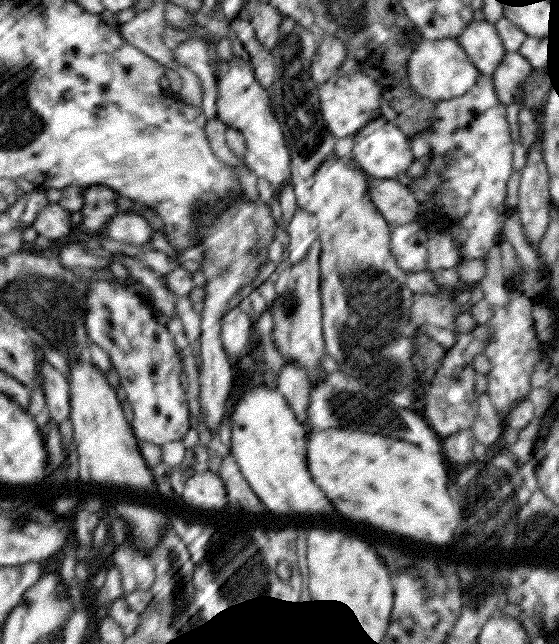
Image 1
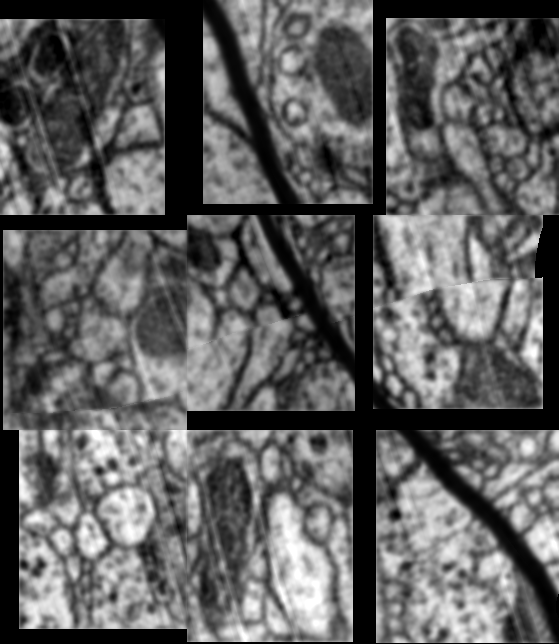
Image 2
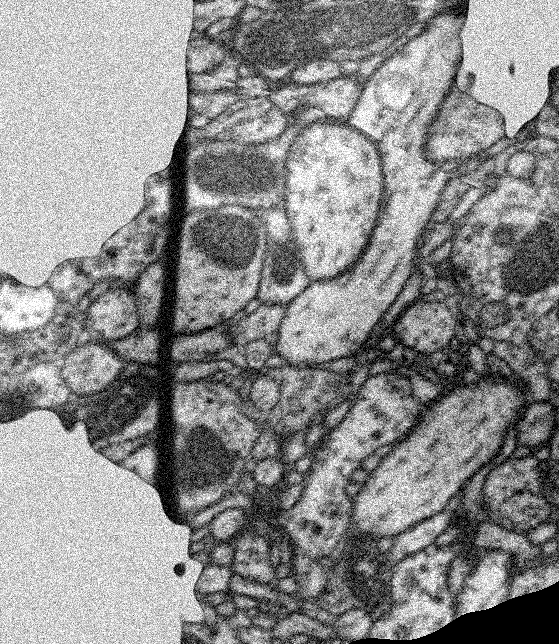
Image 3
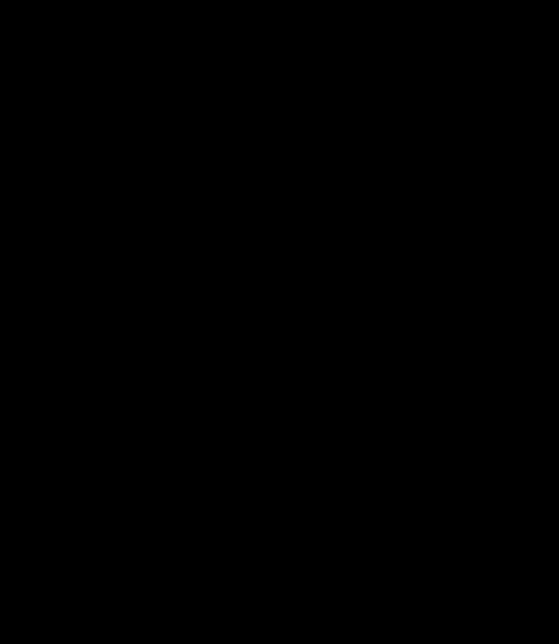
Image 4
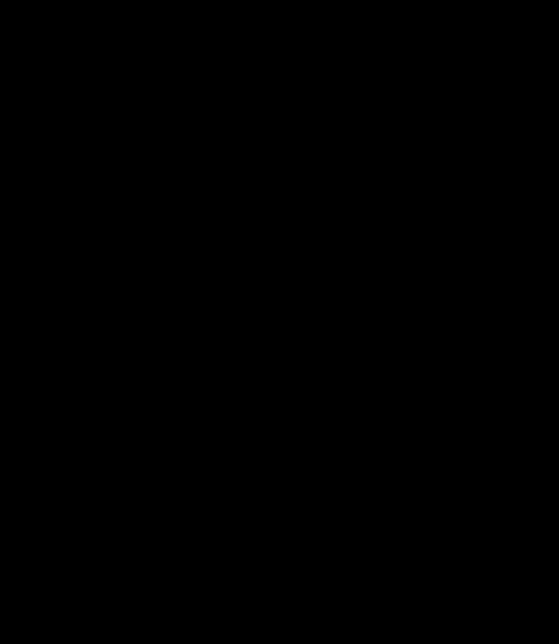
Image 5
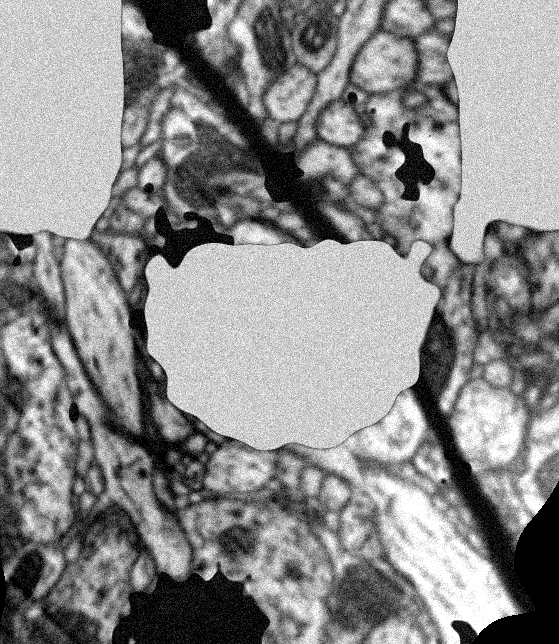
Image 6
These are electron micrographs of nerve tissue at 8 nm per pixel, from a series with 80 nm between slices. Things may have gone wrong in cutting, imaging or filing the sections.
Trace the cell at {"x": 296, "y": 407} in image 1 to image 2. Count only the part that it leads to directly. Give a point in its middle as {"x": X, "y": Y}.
{"x": 246, "y": 294}

